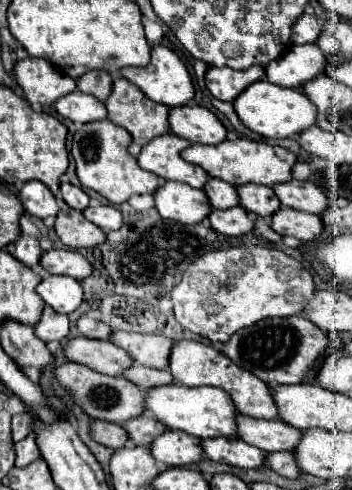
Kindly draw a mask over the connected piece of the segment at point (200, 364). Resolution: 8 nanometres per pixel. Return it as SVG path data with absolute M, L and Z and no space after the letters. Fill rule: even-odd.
M196 340L176 342L172 348L172 358L170 358L170 374L174 376L174 382L180 382L184 386L218 386L226 390L232 396L238 412L244 416L264 418L264 420L280 418L278 406L266 382L252 376L248 370L236 366L228 356L224 356L220 350L216 350L210 344L196 342Z

